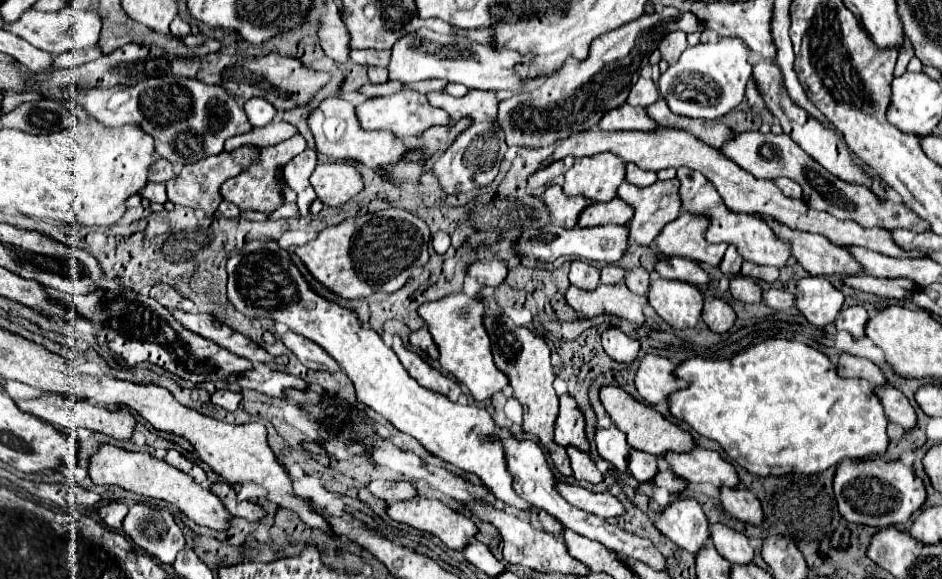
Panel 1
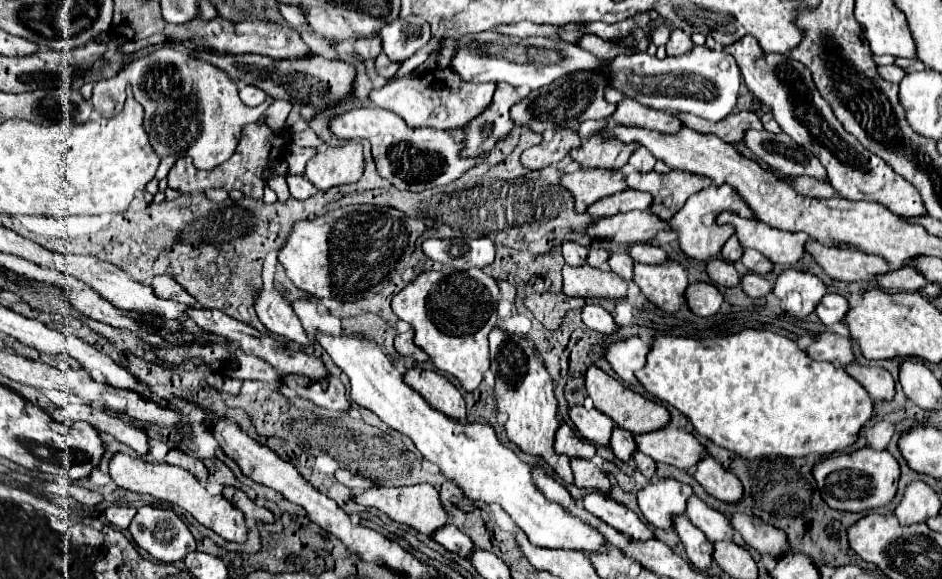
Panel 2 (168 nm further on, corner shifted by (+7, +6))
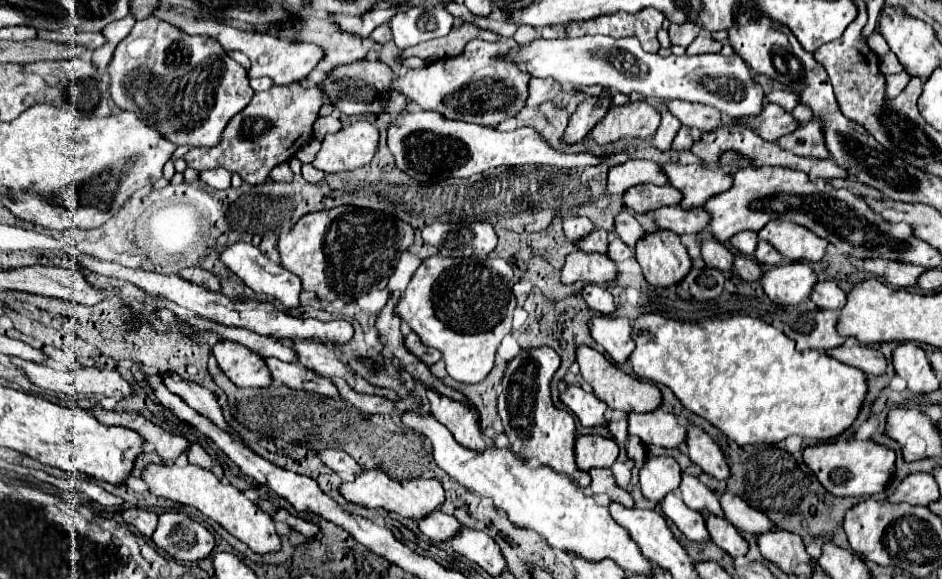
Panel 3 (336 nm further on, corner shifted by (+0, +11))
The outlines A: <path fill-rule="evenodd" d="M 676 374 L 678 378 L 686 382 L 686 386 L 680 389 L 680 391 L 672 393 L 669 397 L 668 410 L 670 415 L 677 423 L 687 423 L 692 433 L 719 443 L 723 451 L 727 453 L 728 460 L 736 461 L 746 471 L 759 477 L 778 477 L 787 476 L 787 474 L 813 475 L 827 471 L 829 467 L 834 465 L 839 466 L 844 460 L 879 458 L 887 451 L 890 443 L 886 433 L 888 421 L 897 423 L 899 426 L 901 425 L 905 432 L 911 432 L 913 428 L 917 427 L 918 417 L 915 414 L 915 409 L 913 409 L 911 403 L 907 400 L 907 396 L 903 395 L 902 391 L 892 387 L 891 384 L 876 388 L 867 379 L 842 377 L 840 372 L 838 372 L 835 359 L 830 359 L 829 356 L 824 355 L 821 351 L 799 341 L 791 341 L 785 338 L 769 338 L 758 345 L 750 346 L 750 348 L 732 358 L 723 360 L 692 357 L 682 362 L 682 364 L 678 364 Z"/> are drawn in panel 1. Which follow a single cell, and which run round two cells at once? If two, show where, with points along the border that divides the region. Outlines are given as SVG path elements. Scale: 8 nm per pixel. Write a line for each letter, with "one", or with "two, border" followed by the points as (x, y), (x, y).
A: two, border (875, 387), (874, 392), (878, 396), (888, 420)

